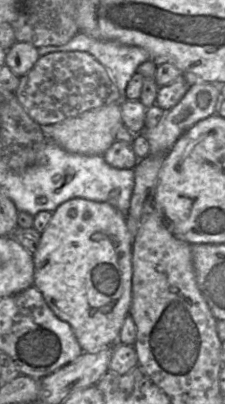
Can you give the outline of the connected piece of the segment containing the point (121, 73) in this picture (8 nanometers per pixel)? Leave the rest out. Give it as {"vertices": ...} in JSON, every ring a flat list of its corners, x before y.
{"vertices":[[82,32,76,34,64,45,38,48,39,56,69,51,87,52,100,62,109,71,123,100,128,100,124,98,126,86,137,67,151,60,148,52,140,47,95,39]]}

